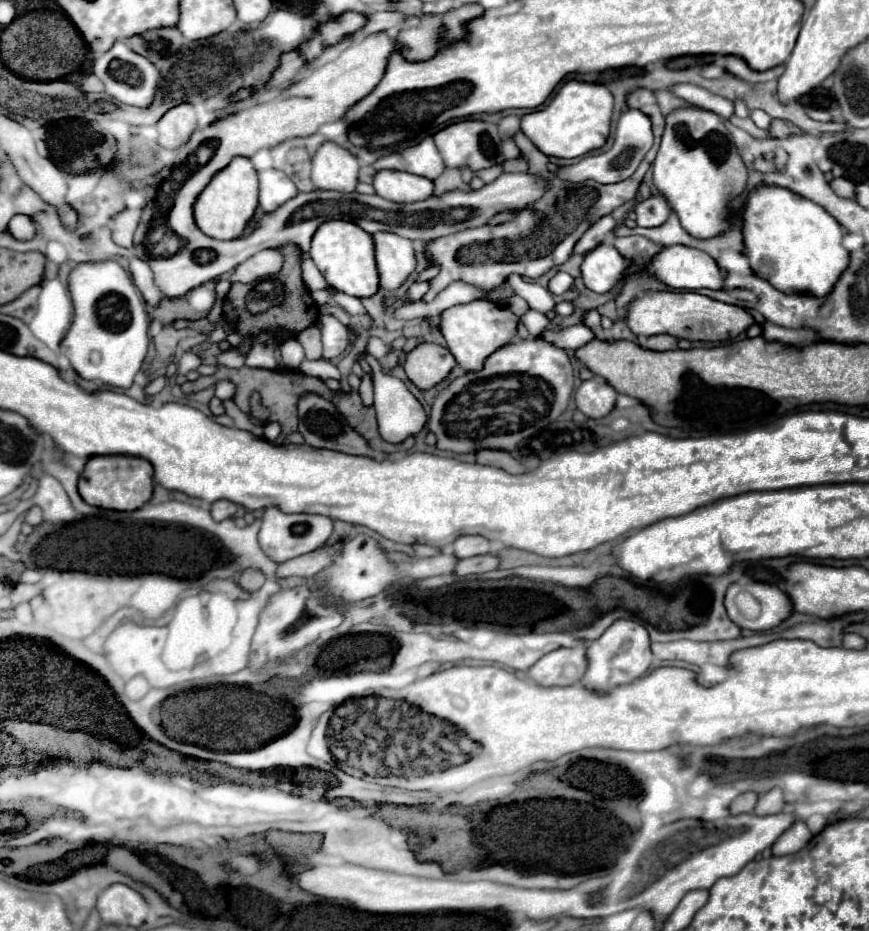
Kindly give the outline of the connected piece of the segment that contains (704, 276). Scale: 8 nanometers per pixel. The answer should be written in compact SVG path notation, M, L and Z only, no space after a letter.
M673 244L673 246L663 246L645 266L645 272L649 272L653 278L657 278L661 284L665 284L671 290L701 290L701 288L709 288L709 290L721 290L723 288L723 274L717 266L717 262L707 254L701 252L697 248L689 248L689 246L681 246L681 244Z

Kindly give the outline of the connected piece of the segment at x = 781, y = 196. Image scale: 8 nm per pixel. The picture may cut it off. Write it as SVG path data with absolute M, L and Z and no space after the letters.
M759 186L755 188L751 194L749 194L749 200L747 200L747 206L745 206L745 214L743 214L743 238L745 238L745 248L747 248L747 256L751 258L751 268L755 270L757 276L765 278L769 284L773 284L777 290L785 292L785 294L803 294L807 292L809 296L827 296L831 290L833 290L833 284L837 282L837 276L841 276L841 272L845 272L845 268L849 266L849 252L843 248L841 240L845 236L845 230L841 228L841 224L837 220L833 220L833 216L829 216L829 212L825 212L819 204L813 204L811 200L805 200L803 196L797 196L793 192L789 192L787 188L777 188L777 186Z

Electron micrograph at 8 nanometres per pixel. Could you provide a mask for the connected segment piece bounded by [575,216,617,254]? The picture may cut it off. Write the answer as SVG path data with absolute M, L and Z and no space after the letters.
M603 216L601 220L597 220L597 222L583 234L583 238L575 244L575 254L585 254L585 252L593 250L595 246L599 246L599 244L605 240L605 236L615 230L615 226L617 226L617 222L615 222L611 216Z

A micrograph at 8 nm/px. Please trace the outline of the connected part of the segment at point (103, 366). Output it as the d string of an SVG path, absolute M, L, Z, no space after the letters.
M111 260L83 262L69 274L69 292L75 318L61 342L61 354L69 358L81 378L113 388L129 388L149 348L149 314L129 272Z

